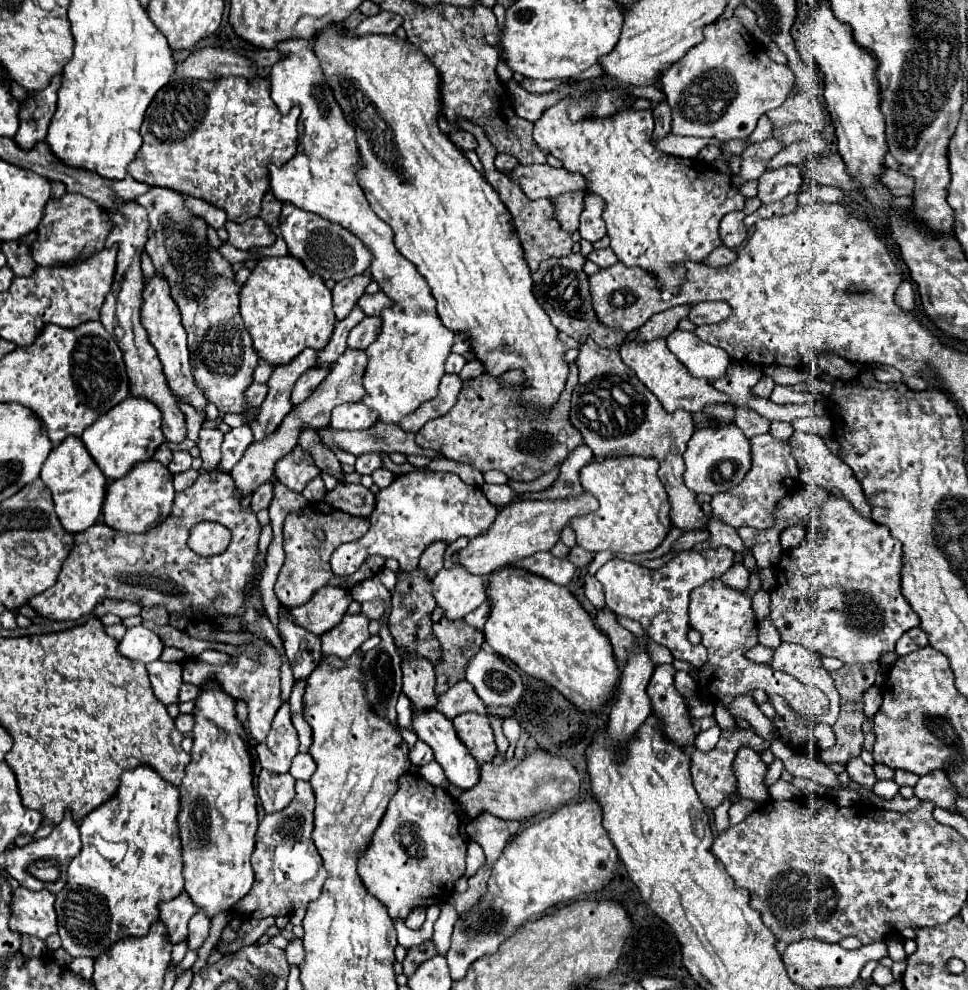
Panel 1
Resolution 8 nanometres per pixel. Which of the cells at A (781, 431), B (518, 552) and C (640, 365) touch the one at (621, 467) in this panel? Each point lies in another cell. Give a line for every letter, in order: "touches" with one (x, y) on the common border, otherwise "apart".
A: apart
B: touches (588, 511)
C: apart

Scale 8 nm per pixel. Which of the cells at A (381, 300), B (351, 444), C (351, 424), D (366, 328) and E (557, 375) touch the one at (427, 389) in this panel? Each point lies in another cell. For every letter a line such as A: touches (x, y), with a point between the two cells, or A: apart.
A: touches (389, 297)
B: touches (387, 422)
C: touches (370, 409)
D: touches (378, 335)
E: touches (367, 198)

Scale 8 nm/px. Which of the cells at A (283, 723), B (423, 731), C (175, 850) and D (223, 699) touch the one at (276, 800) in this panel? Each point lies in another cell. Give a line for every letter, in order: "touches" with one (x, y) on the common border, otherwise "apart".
A: touches (274, 773)
B: apart
C: apart
D: touches (256, 791)

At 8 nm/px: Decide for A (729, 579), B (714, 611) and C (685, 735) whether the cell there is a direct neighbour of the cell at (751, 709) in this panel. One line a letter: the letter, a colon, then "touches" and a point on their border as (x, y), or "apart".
A: apart
B: touches (738, 697)
C: apart

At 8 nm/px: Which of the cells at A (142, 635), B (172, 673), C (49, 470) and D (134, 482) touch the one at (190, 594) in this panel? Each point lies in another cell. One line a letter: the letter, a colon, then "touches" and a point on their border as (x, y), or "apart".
A: apart
B: apart
C: touches (88, 527)
D: touches (146, 529)

